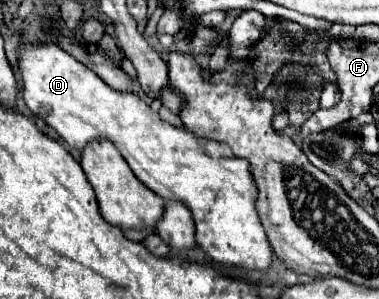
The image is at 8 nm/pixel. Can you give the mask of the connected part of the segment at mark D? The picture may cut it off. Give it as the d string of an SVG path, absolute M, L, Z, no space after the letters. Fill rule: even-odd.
M56 44L22 48L20 70L24 78L24 102L32 110L32 114L52 126L62 136L62 140L76 150L84 150L88 142L94 142L98 138L108 138L120 150L120 154L144 186L148 186L164 202L180 202L188 206L196 224L196 242L212 258L212 262L238 266L248 272L268 272L272 268L274 252L270 248L268 236L264 234L264 226L254 204L258 192L250 172L250 164L246 160L234 158L230 148L224 144L196 138L184 128L174 128L172 124L162 122L160 116L152 112L138 94L122 94L112 90L92 70L88 70L82 62L76 62L76 58L72 58Z

